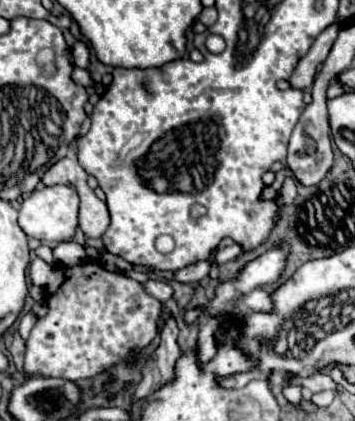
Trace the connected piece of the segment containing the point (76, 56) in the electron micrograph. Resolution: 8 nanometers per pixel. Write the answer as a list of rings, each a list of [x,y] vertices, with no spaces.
[[[82,41],[74,43],[74,47],[72,47],[72,59],[74,59],[76,67],[88,69],[88,65],[90,65],[90,51],[88,51],[86,43],[82,43]]]

